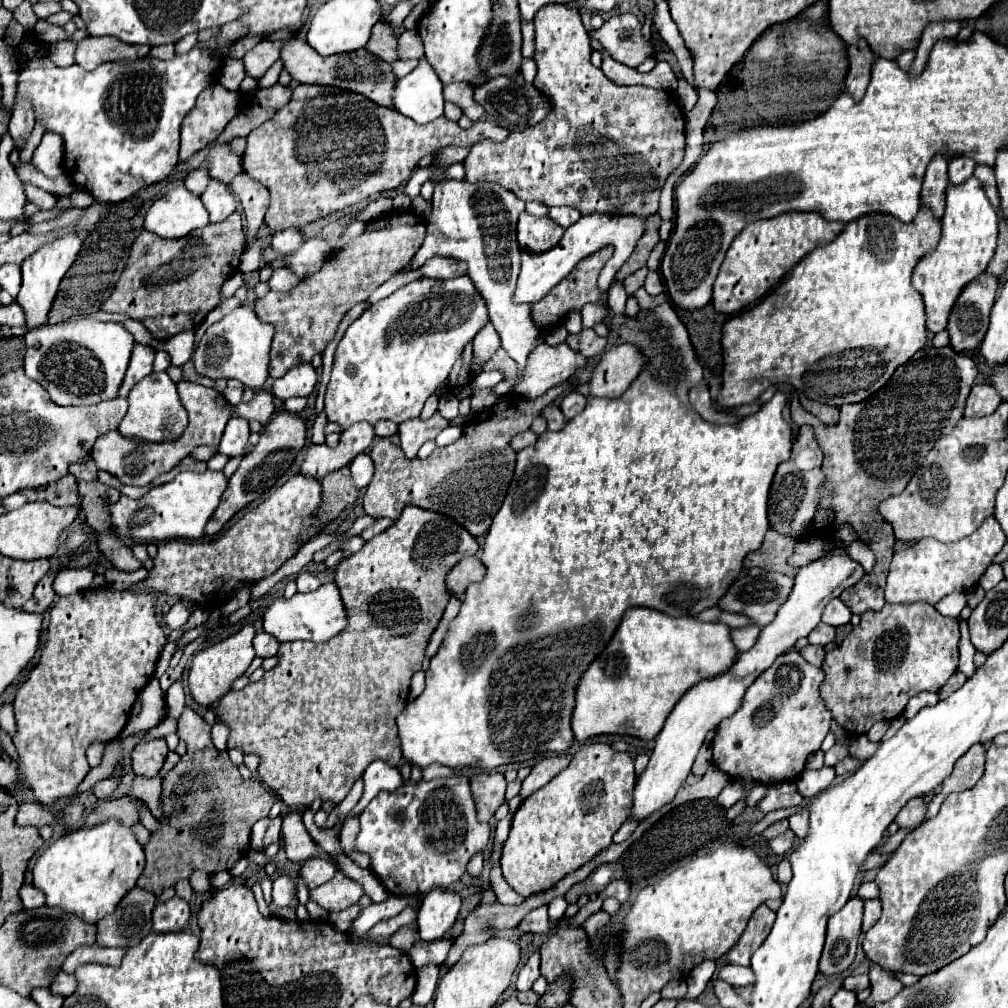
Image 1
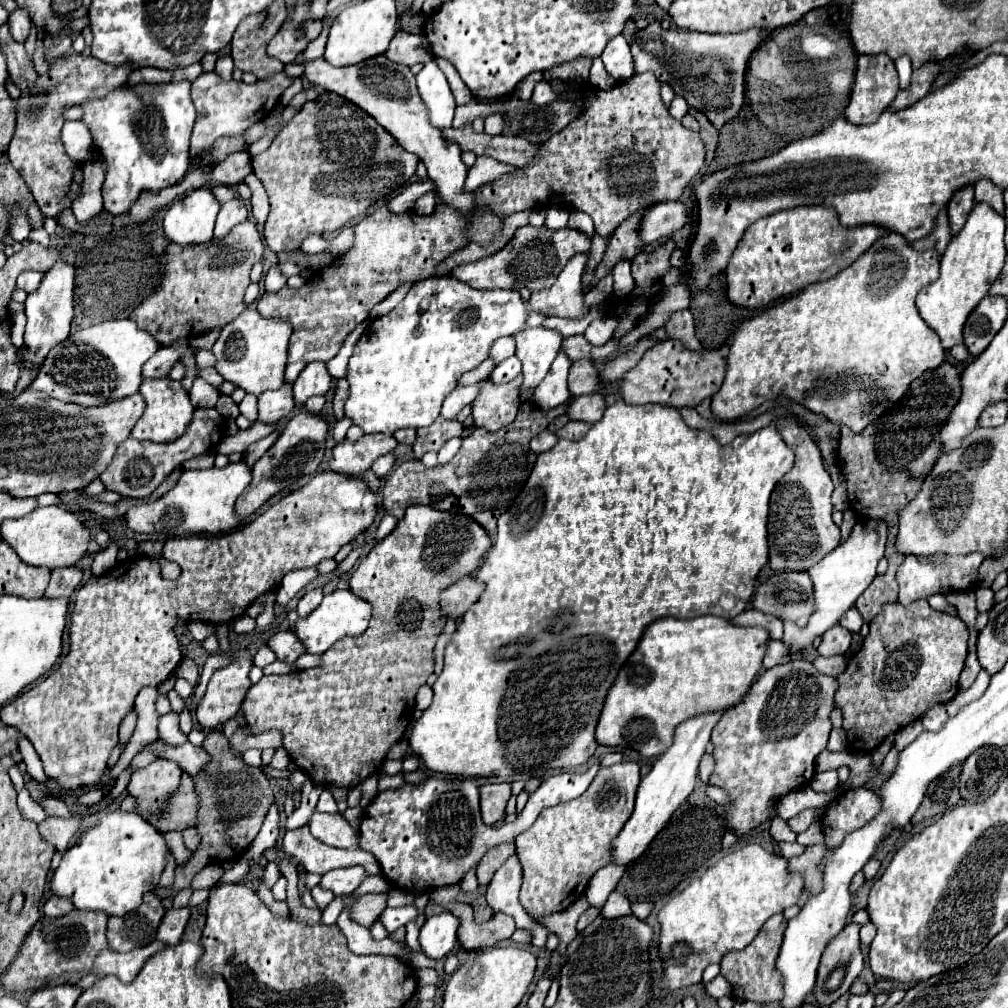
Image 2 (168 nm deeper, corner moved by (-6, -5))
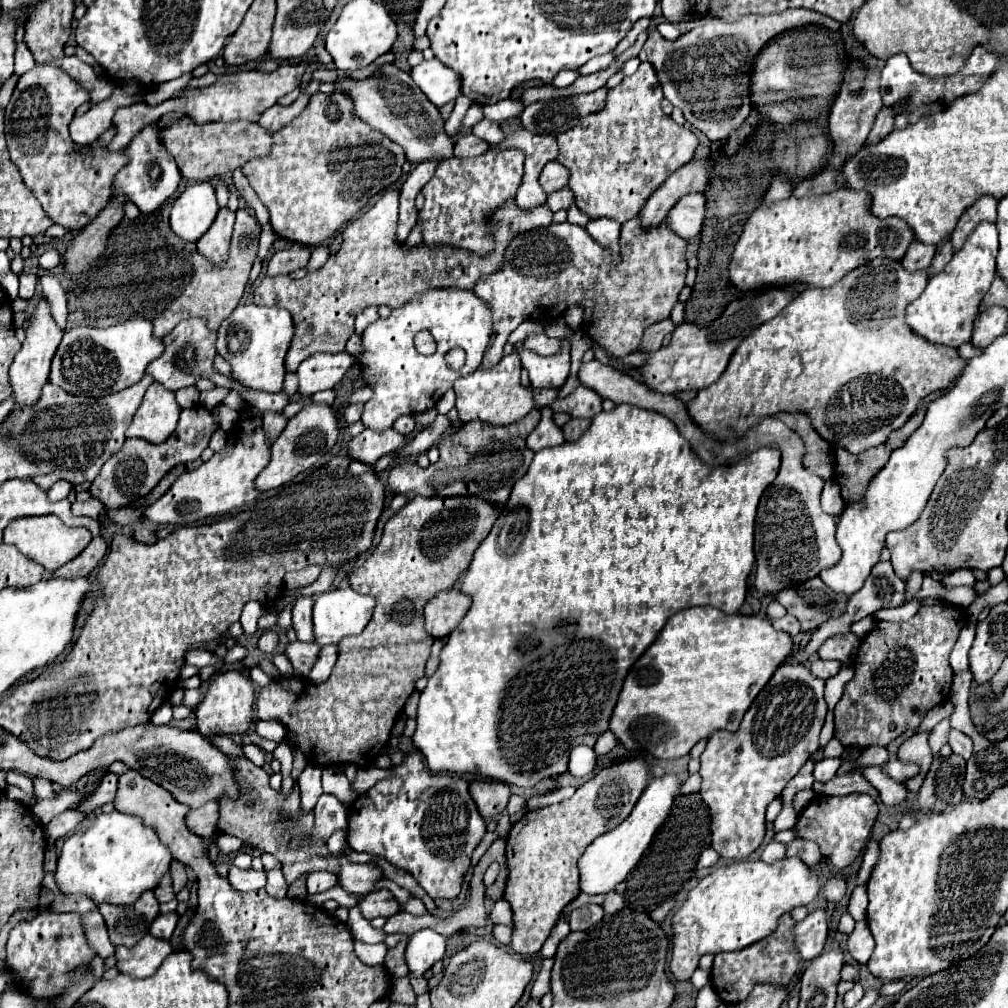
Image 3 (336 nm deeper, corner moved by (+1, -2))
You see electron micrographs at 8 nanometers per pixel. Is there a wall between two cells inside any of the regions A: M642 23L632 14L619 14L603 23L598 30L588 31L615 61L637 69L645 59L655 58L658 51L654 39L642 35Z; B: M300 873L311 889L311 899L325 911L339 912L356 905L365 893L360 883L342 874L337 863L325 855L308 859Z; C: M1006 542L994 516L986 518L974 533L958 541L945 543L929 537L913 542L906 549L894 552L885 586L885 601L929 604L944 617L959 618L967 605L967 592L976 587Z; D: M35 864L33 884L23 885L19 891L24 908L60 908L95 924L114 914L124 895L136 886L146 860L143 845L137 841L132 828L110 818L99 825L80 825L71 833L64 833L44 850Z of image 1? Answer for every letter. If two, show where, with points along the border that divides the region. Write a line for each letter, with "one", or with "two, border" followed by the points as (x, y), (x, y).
A: one
B: two, border (339, 870), (324, 884), (311, 889)
C: two, border (966, 592), (963, 590), (953, 590), (942, 596), (932, 605)
D: two, border (32, 886), (35, 886), (43, 893), (46, 905)

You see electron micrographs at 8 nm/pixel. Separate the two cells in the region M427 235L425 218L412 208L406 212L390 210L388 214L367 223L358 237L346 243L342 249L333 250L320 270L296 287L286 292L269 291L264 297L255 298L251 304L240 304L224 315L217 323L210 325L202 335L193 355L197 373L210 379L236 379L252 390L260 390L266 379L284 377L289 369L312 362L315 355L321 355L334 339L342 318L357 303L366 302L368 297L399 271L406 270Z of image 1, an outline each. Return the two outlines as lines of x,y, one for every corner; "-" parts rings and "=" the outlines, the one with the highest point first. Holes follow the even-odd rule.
412,208
406,212
397,212
395,209
390,210
383,217
373,219
367,223
364,231
349,243
346,243
342,249
333,250
328,258
324,260
324,264
322,264
318,272
306,277
306,279
302,279
290,291
280,293
271,290
264,297
254,297
251,305
258,319
275,327
270,353
269,377
274,380
282,378
292,367
312,362
312,358
315,355
321,355
330,341
334,339
344,315
357,303
366,302
368,297
393,275
396,275
399,271
406,270
410,260
413,260
418,249
422,247
426,235
425,218
=
240,304
206,329
193,355
193,364
197,373
210,379
236,379
252,390
260,390
269,378
274,334
275,327
260,321
251,304

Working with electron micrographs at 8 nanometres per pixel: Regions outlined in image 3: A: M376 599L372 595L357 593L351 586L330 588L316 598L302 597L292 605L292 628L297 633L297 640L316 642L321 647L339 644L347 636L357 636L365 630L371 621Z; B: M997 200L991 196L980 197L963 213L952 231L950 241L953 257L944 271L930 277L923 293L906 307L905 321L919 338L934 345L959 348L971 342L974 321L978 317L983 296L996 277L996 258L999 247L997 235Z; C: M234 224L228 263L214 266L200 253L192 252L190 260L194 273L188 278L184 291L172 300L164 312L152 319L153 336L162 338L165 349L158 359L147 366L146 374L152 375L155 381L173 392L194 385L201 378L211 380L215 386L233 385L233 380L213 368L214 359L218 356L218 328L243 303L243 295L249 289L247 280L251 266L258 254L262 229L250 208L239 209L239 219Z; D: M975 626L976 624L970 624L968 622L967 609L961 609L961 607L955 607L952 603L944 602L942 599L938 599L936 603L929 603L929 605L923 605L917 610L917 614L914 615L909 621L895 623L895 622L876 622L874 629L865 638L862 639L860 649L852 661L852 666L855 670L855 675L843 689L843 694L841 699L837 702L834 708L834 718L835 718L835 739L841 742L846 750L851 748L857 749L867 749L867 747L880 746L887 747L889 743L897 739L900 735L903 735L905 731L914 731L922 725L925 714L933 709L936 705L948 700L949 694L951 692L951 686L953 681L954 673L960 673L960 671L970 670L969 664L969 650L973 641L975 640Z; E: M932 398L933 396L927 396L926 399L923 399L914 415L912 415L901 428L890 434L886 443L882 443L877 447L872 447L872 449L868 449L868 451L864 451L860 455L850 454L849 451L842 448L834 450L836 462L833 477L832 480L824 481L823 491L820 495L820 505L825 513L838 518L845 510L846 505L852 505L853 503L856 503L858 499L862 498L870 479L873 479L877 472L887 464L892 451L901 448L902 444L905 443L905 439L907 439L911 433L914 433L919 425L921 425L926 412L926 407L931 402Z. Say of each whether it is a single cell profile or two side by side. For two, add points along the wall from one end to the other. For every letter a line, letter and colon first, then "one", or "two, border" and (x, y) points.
A: two, border (314, 598), (311, 615), (315, 641)
B: two, border (994, 223), (990, 221), (981, 222), (968, 235), (964, 245), (954, 254)
C: two, border (217, 330), (209, 327), (202, 317), (194, 316), (181, 320), (162, 338)
D: two, border (969, 623), (960, 631), (949, 654), (950, 667), (954, 672)
E: two, border (832, 479), (839, 487), (842, 500), (846, 504)

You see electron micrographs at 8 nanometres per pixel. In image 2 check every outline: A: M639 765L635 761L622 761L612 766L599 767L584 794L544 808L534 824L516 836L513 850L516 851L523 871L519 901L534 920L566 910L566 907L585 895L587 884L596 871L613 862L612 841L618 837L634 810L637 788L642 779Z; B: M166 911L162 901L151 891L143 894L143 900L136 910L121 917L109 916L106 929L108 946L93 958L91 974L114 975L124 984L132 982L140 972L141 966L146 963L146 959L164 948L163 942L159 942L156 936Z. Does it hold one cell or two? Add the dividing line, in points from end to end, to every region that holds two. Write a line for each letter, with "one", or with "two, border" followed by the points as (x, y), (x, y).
A: one
B: two, border (155, 938), (146, 945), (134, 947), (127, 951), (116, 952), (107, 949)

